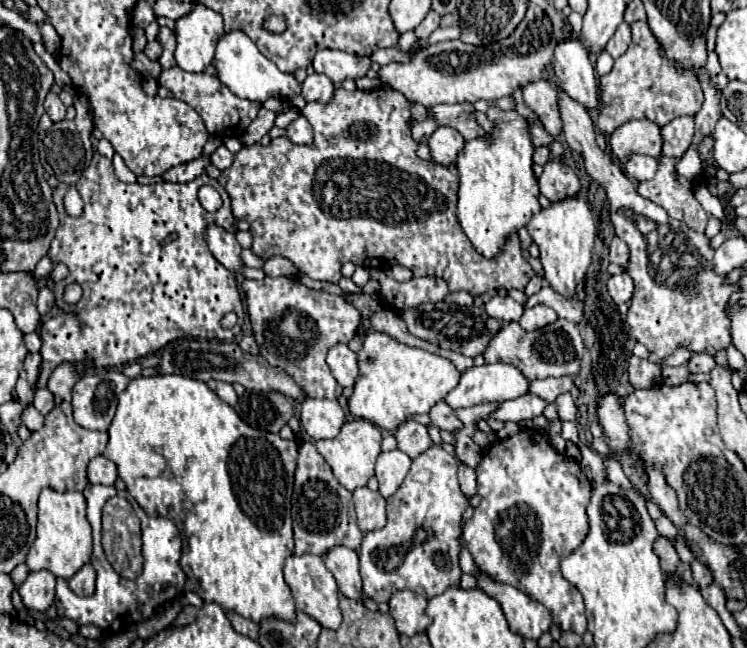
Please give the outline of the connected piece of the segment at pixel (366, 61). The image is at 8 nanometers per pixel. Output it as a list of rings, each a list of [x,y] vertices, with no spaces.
[[[320,50],[314,56],[312,64],[318,74],[326,74],[334,84],[342,84],[348,78],[364,78],[370,70],[372,60],[366,56],[356,56],[340,50]]]

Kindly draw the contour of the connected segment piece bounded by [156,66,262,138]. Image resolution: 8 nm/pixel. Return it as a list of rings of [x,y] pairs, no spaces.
[[[178,66],[162,70],[162,74],[156,78],[156,82],[164,88],[168,88],[174,98],[184,100],[186,104],[190,104],[204,120],[206,128],[210,134],[218,136],[218,138],[240,138],[244,134],[244,130],[252,124],[252,120],[256,118],[258,110],[260,110],[260,102],[252,102],[252,100],[242,100],[238,96],[234,96],[216,76],[210,74],[188,74],[184,70],[180,70]]]

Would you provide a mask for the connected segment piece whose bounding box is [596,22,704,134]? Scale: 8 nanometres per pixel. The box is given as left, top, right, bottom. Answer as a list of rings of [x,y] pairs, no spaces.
[[[634,22],[630,48],[616,58],[610,74],[600,76],[600,114],[596,116],[596,126],[604,134],[612,134],[616,126],[636,118],[652,118],[664,126],[678,116],[694,116],[700,110],[700,102],[704,98],[696,74],[678,68],[662,54],[662,46],[646,22]]]

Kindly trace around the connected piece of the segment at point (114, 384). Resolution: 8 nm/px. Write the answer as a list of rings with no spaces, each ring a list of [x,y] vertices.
[[[96,370],[84,374],[72,390],[74,420],[88,430],[104,432],[114,418],[118,396],[128,382],[130,378],[116,370]]]

